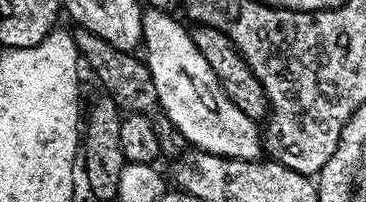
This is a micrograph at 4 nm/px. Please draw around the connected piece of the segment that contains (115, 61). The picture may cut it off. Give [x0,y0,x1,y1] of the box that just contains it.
[74,27,186,157]

